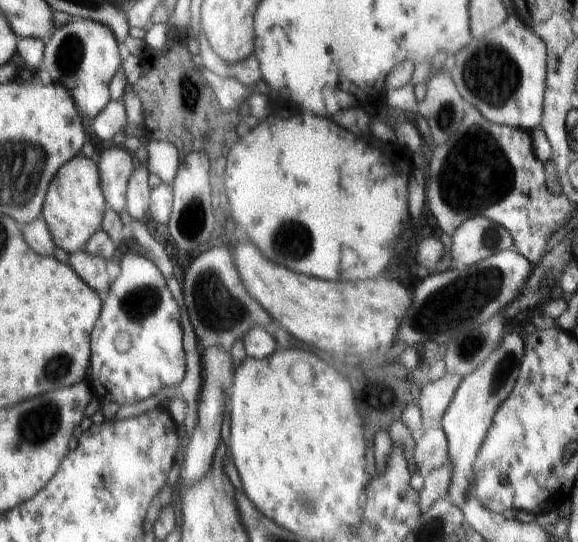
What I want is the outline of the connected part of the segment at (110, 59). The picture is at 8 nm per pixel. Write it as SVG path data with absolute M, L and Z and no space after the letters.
M74 18L70 23L55 29L44 47L41 69L49 73L51 84L65 88L75 102L77 109L83 111L89 119L94 120L110 102L108 85L123 64L124 54L119 51L119 45L109 27L99 22Z

